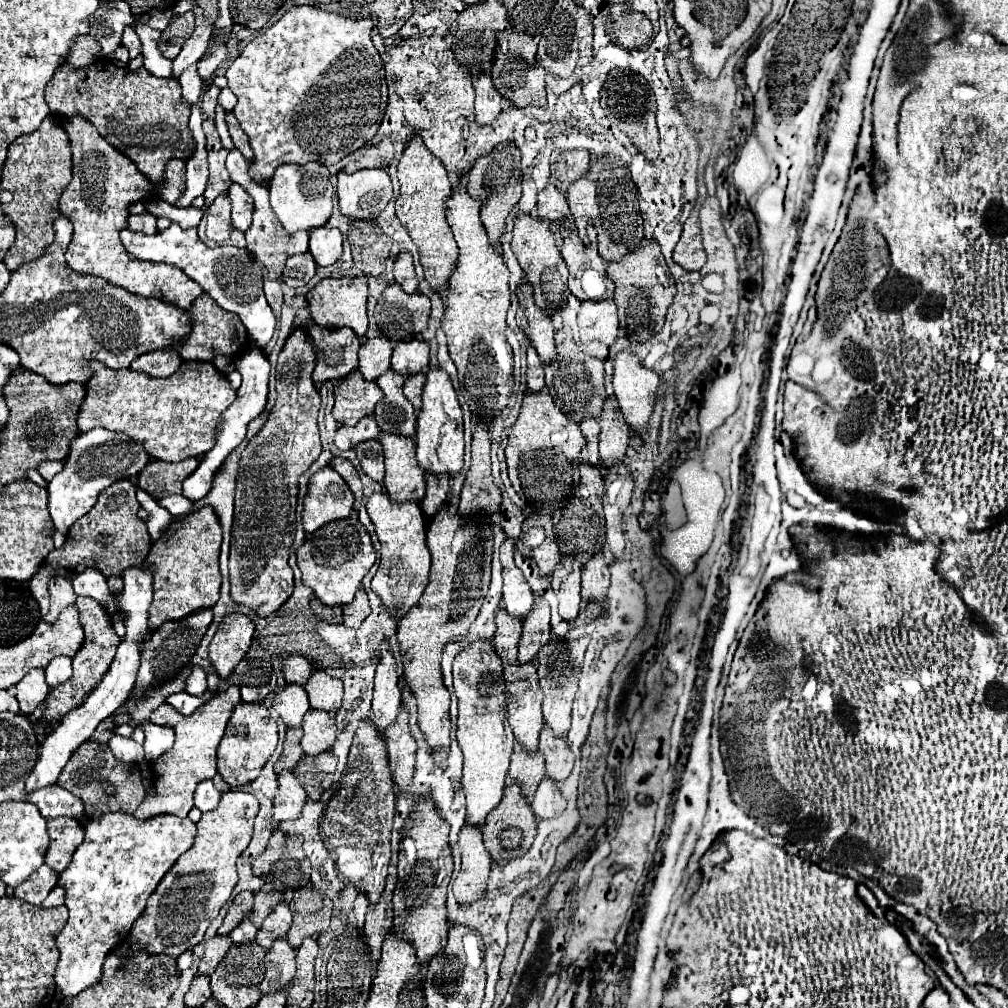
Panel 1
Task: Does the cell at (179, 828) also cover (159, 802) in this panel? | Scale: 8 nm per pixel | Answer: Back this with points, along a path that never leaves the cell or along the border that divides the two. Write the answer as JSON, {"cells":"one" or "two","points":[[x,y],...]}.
{"cells":"two","points":[[133,814],[136,819],[141,820],[165,814],[175,815],[180,817],[180,819],[188,816]]}

